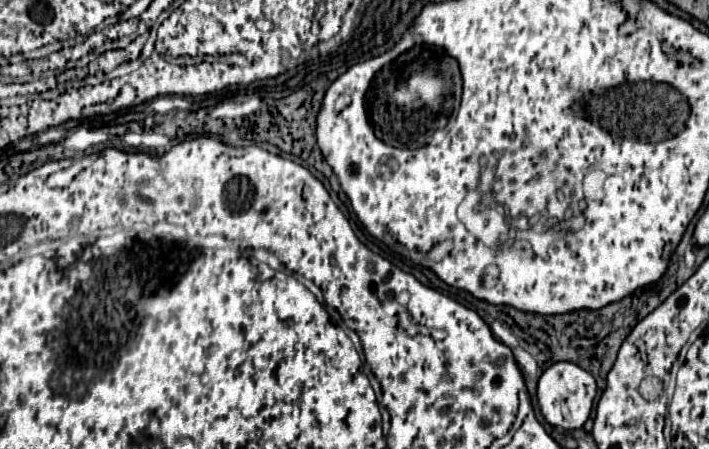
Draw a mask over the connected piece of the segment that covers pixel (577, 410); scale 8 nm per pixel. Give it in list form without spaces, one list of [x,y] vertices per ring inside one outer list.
[[[557,362],[549,366],[539,378],[537,400],[541,406],[541,414],[555,428],[563,428],[563,430],[581,428],[591,414],[593,398],[595,398],[595,378],[573,362]]]

